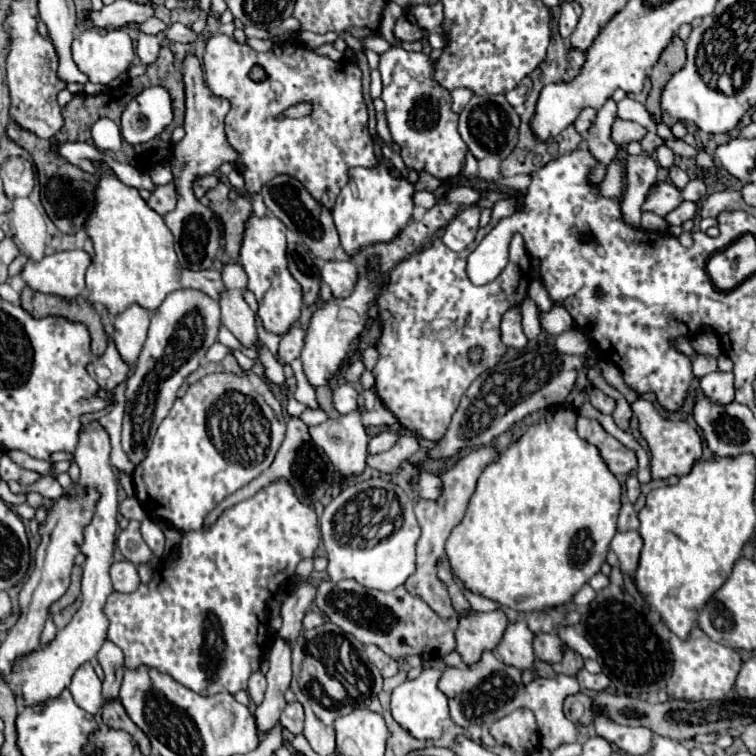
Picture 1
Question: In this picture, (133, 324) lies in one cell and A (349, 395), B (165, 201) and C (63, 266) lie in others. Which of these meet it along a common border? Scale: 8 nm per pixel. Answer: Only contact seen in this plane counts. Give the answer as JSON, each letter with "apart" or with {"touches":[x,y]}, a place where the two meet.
{"A":"apart","B":"apart","C":"apart"}

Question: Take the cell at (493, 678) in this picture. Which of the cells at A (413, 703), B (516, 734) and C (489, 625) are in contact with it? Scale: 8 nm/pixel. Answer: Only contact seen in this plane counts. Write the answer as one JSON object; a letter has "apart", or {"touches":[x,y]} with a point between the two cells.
{"A":{"touches":[444,695]},"B":{"touches":[518,708]},"C":{"touches":[480,657]}}

